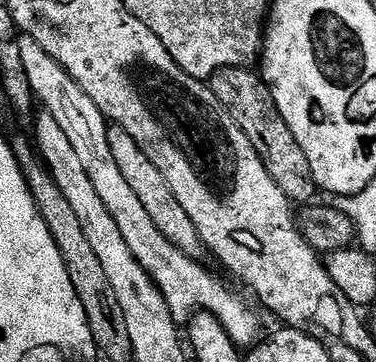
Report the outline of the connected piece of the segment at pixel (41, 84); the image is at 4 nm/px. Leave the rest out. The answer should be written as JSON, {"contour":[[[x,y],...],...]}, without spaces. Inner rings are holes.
{"contour":[[[24,43],[21,44],[20,50],[26,75],[30,79],[33,98],[39,104],[41,101],[44,104],[41,106],[52,113],[54,119],[58,119],[66,139],[70,139],[70,147],[74,147],[74,151],[77,152],[86,175],[90,175],[90,183],[94,183],[94,189],[98,191],[102,203],[106,203],[110,215],[114,215],[130,251],[134,251],[144,270],[156,282],[160,294],[164,296],[170,307],[174,320],[184,323],[204,310],[221,321],[222,327],[229,333],[235,345],[255,346],[262,337],[259,315],[238,294],[231,293],[224,286],[222,278],[215,277],[206,266],[200,265],[204,263],[197,258],[187,257],[178,247],[171,245],[166,235],[162,235],[162,231],[154,227],[154,219],[146,215],[146,207],[138,203],[138,195],[134,195],[130,183],[126,183],[126,175],[122,175],[118,163],[115,162],[114,151],[110,149],[108,138],[109,122],[103,111],[94,103],[94,99],[90,99],[90,95],[86,95],[86,91],[78,87],[76,80],[41,45]]]}

